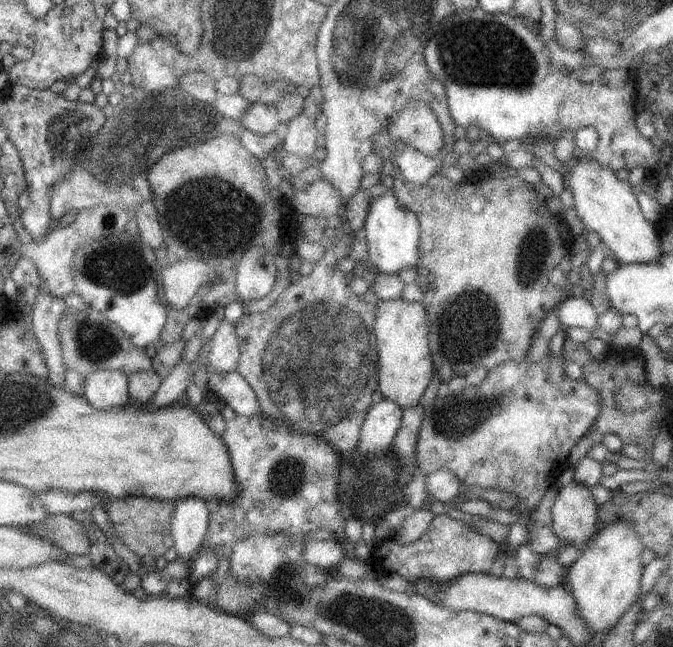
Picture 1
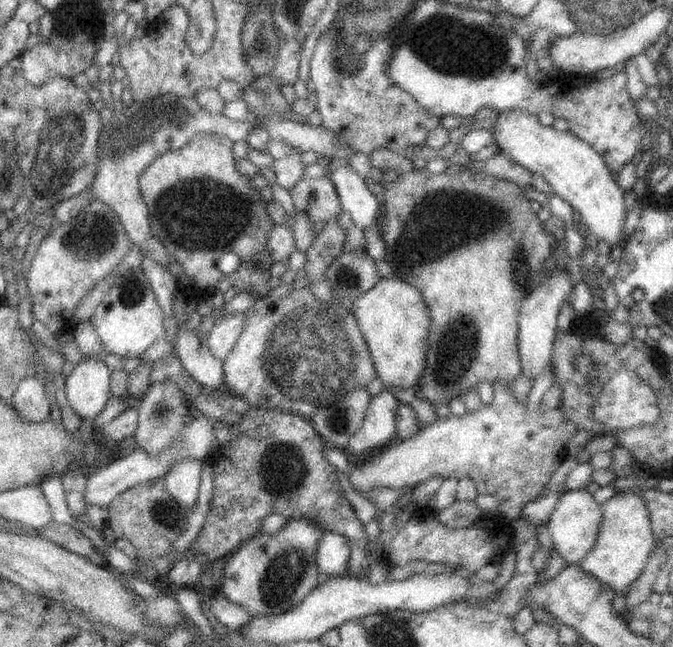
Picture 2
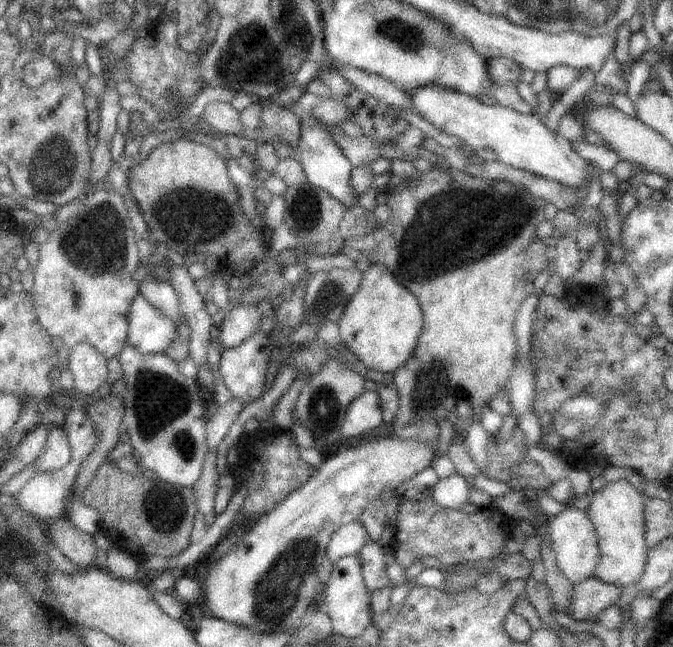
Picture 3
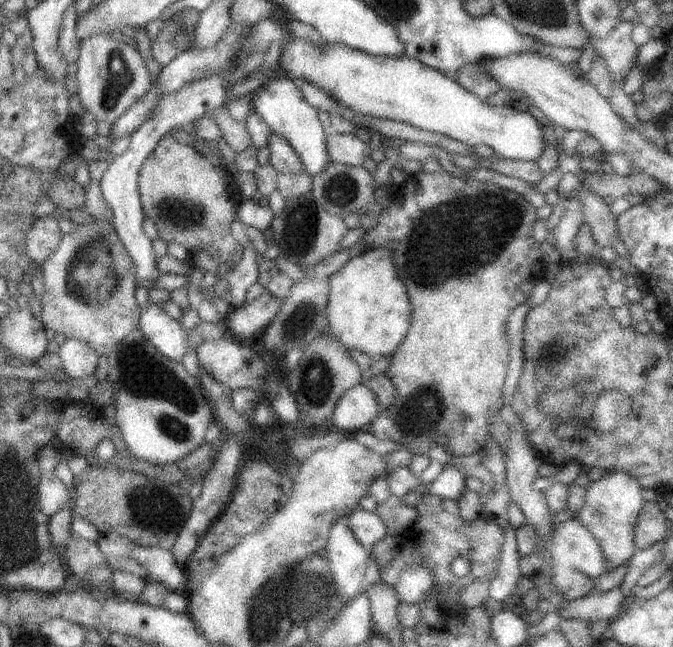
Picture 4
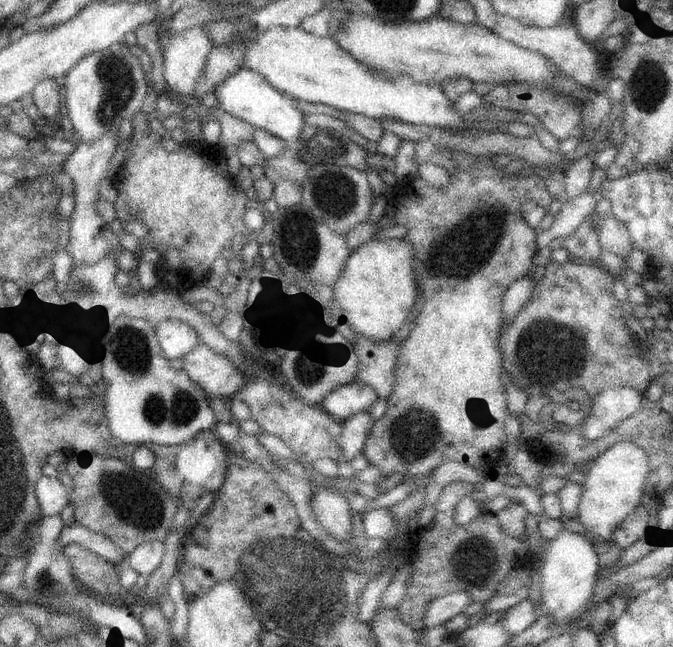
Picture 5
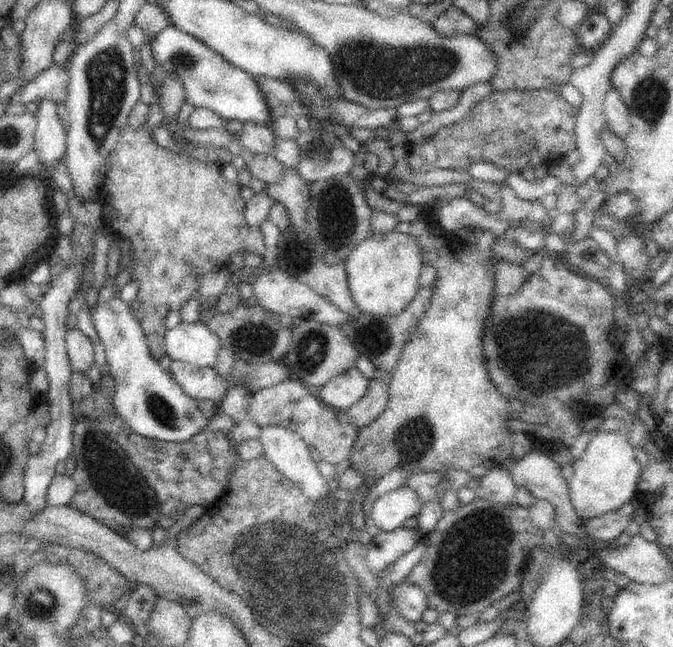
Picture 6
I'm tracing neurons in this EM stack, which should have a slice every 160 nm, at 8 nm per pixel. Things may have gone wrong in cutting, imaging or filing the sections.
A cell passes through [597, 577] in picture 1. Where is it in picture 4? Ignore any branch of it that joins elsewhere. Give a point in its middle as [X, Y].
[612, 506]

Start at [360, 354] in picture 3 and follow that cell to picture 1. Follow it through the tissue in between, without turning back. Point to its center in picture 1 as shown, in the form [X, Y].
[406, 364]

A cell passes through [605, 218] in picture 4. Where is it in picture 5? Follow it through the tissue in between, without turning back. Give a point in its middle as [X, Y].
[613, 236]

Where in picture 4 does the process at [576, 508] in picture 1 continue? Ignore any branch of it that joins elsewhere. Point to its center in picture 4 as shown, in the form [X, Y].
[578, 563]

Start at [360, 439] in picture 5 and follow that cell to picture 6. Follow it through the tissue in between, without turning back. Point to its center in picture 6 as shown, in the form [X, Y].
[375, 402]

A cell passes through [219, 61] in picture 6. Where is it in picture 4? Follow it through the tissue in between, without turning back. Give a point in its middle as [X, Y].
[281, 104]

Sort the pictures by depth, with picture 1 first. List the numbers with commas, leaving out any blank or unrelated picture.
1, 2, 3, 4, 5, 6

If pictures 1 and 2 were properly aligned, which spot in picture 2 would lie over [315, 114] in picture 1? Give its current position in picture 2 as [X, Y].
[309, 112]

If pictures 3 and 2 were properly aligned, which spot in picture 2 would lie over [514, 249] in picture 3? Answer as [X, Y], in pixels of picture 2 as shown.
[509, 246]

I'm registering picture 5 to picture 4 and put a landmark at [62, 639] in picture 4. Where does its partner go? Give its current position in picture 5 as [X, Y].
[62, 638]

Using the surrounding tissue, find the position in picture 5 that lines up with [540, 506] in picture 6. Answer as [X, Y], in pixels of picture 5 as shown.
[540, 510]

